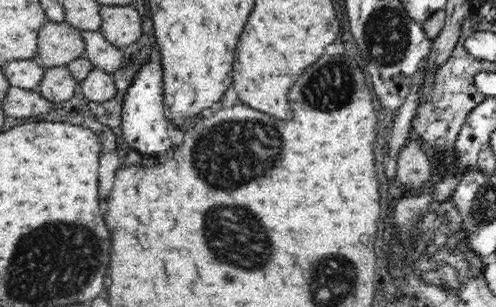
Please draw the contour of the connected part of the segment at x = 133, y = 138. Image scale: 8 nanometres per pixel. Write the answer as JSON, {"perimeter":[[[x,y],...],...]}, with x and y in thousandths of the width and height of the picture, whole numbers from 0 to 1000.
{"perimeter":[[[323,195],[288,208],[256,287],[244,358],[246,456],[282,502],[327,515],[343,482],[347,456],[339,440],[341,391],[333,381],[329,329],[329,228]]]}

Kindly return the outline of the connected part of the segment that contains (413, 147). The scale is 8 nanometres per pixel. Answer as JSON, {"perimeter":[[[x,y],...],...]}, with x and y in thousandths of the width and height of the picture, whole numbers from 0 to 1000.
{"perimeter":[[[823,446],[802,495],[798,580],[821,619],[859,612],[867,573],[875,567],[867,515],[851,489],[851,476],[855,459],[847,446]]]}

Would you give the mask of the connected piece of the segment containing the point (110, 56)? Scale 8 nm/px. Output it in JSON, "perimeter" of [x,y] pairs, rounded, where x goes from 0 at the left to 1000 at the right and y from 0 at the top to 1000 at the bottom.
{"perimeter":[[[163,101],[171,137],[169,182],[181,195],[190,221],[226,241],[242,221],[248,182],[244,160],[218,137],[198,101]]]}

